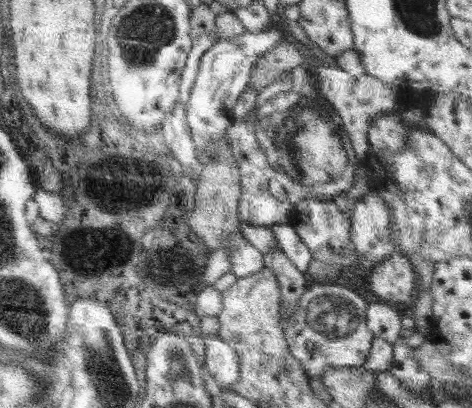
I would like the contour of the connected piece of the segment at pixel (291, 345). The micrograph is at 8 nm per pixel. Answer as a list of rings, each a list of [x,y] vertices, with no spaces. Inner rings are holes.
[[[309,282],[308,290],[300,295],[295,311],[289,316],[283,334],[289,354],[298,360],[308,378],[320,378],[330,367],[361,367],[368,359],[374,338],[366,324],[365,310],[369,304],[355,291],[337,283]]]

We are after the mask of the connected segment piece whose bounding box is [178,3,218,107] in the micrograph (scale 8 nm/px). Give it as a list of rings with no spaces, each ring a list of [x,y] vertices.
[[[202,3],[200,8],[191,10],[190,32],[192,46],[187,54],[184,70],[179,84],[179,101],[183,107],[187,105],[192,85],[199,71],[199,62],[206,52],[217,40],[215,29],[215,14],[209,6]]]

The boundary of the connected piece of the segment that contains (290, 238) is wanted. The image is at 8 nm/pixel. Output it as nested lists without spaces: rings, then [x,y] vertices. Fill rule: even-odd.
[[[288,222],[271,226],[277,246],[291,260],[298,270],[306,272],[309,262],[314,260],[309,248],[302,242],[299,234]]]

